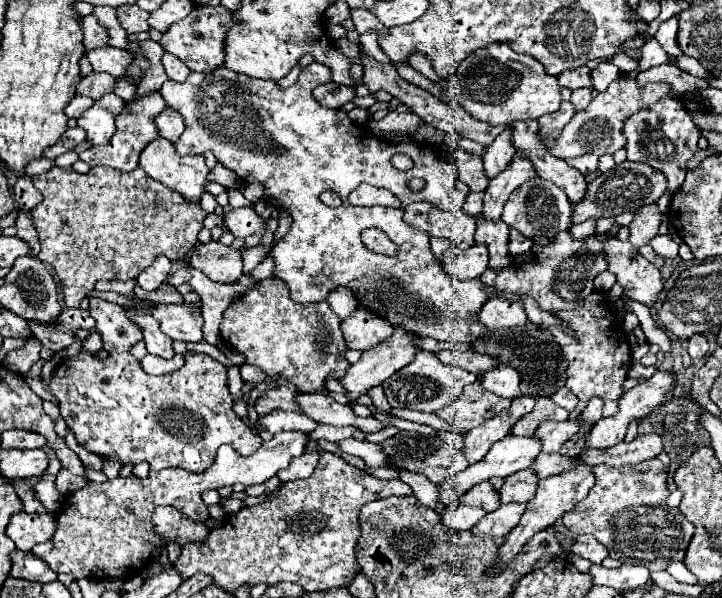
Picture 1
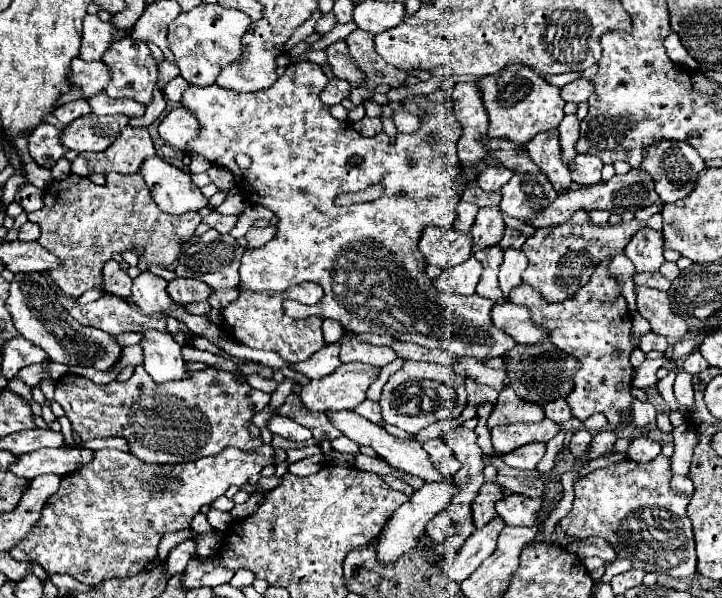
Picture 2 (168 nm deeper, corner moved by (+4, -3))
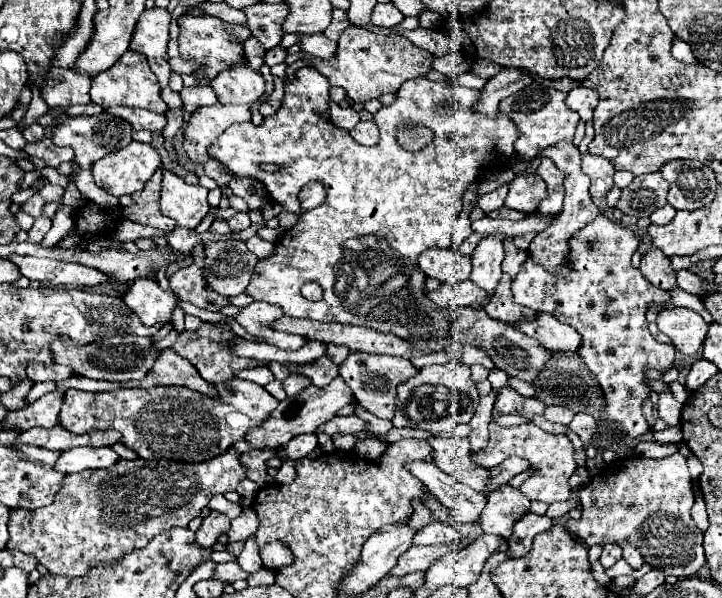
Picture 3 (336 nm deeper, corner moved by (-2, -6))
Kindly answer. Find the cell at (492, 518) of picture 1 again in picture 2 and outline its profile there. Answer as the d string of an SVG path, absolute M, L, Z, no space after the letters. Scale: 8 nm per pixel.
M496 518L492 520L492 524L486 524L484 528L476 530L456 552L452 562L442 562L442 574L446 574L454 582L466 580L482 564L482 560L486 560L492 554L502 528L504 522Z

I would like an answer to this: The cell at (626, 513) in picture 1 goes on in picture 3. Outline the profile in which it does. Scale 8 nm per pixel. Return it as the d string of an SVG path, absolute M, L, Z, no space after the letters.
M680 453L664 459L634 455L619 461L610 465L612 471L594 475L592 481L580 489L582 517L568 517L566 529L588 547L628 543L642 553L644 563L664 571L664 575L674 575L678 579L696 575L706 559L702 531L690 517L694 495L686 457Z

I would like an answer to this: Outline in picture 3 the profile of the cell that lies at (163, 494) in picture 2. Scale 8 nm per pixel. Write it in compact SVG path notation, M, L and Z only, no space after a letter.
M230 449L224 455L218 455L206 463L178 463L170 459L146 461L146 459L118 459L114 467L106 469L88 469L82 473L66 475L64 483L54 497L54 503L42 509L11 509L8 524L9 540L7 549L20 549L28 555L34 555L54 575L66 575L76 579L86 575L90 567L104 567L122 561L122 555L128 555L134 549L146 547L154 535L170 527L188 527L194 517L200 517L202 509L208 505L212 495L236 491L240 481L246 479L246 467L240 461L240 451Z

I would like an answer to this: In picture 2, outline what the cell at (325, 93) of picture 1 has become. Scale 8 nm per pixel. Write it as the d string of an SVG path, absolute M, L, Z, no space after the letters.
M334 78L334 80L330 80L330 82L326 84L326 88L320 92L320 100L322 100L324 104L328 104L328 106L338 104L338 102L342 102L342 100L348 96L350 88L352 88L352 86L350 86L346 80Z

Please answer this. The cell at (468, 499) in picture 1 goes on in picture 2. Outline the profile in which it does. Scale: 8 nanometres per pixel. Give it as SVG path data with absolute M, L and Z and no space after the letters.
M488 482L482 484L482 488L480 488L480 492L478 492L478 496L476 496L474 504L472 504L476 528L482 528L482 526L486 526L490 520L496 518L494 506L496 506L496 502L502 500L502 498L504 498L504 492L502 492L502 488L500 488L498 484L488 484Z

